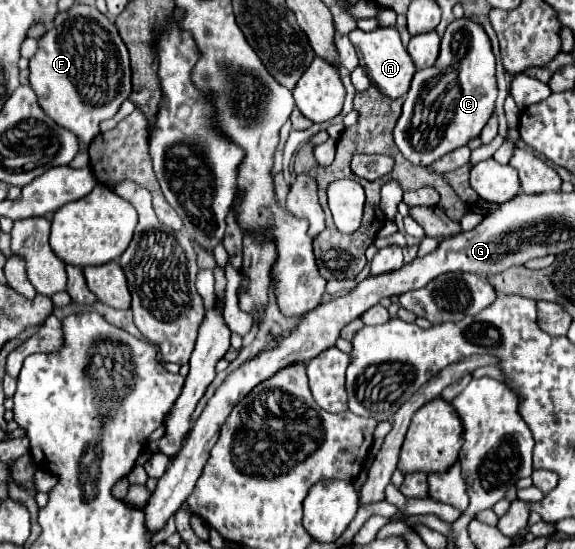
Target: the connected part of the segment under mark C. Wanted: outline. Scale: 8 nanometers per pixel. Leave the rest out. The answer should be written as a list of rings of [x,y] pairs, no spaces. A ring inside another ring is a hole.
[[[466,16],[458,18],[448,24],[442,36],[436,64],[414,74],[402,116],[394,128],[394,142],[412,164],[430,166],[446,152],[466,146],[470,138],[480,134],[494,112],[496,94],[496,62],[486,32],[482,24]]]

